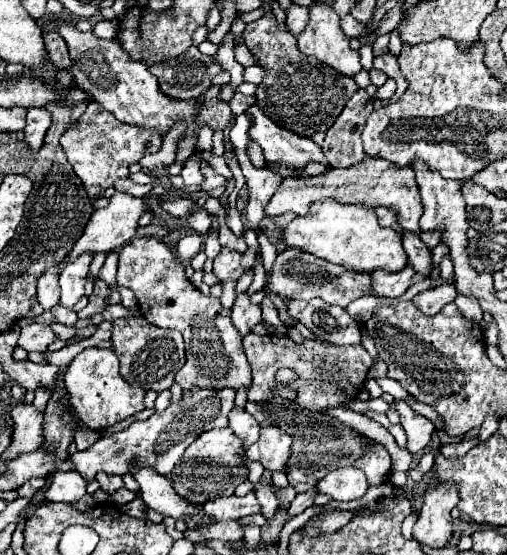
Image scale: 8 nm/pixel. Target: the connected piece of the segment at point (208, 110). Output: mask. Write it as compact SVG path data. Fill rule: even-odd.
M57 19L55 25L57 33L65 39L71 55L71 73L73 79L79 87L87 91L91 99L95 99L105 111L115 115L115 119L127 123L127 125L137 125L145 129L155 129L161 135L165 135L173 125L175 119L187 121L187 135L189 133L199 133L201 125L209 125L211 129L223 129L233 123L233 115L229 109L229 103L223 103L217 99L219 87L211 87L209 93L205 95L205 103L197 111L197 101L177 101L177 99L167 99L157 87L157 79L147 71L147 65L141 61L133 61L121 47L117 39L99 39L93 33L83 33L75 27L71 21ZM193 113L199 113L197 121L193 121Z

